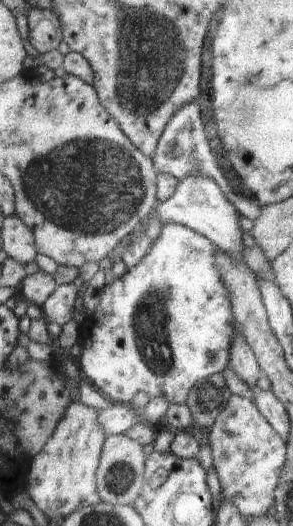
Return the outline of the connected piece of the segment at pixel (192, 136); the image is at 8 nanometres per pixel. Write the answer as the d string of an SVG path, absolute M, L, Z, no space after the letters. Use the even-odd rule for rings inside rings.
M191 103L191 105L185 105L183 109L179 110L179 113L173 117L172 122L169 123L161 141L159 147L157 147L157 153L153 157L155 167L161 173L171 173L175 177L179 177L181 181L185 177L191 177L191 175L209 175L211 179L215 179L225 195L227 195L230 201L233 201L233 205L236 205L242 216L255 221L261 217L263 213L264 205L261 204L254 197L247 198L243 193L237 193L235 187L231 185L229 177L225 175L223 167L219 161L217 161L217 155L207 139L207 129L205 129L205 121L203 121L203 113L201 113L201 105L199 103Z

